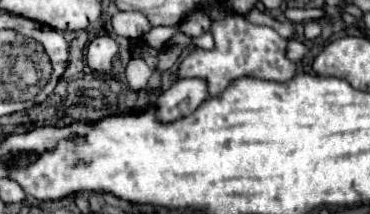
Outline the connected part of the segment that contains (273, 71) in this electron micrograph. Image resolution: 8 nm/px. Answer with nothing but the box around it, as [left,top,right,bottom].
[177,16,295,98]

